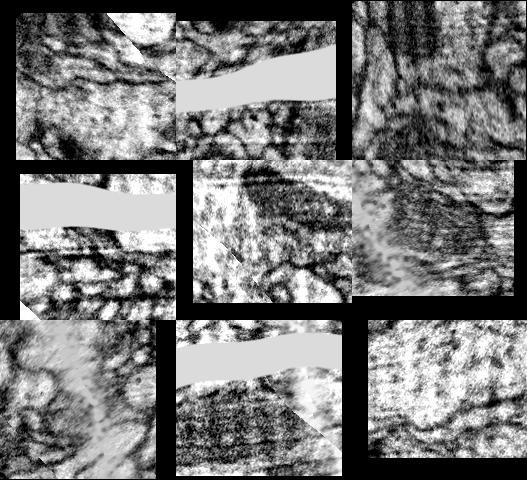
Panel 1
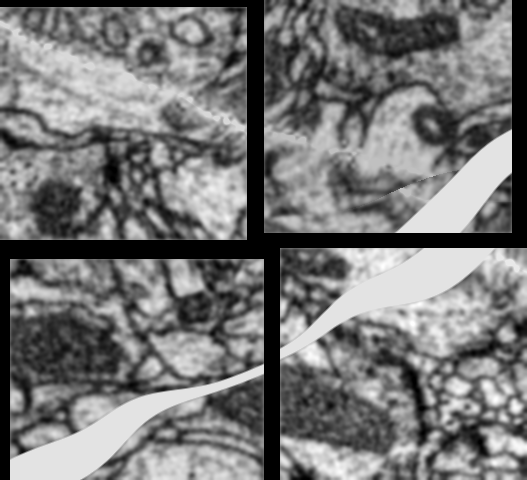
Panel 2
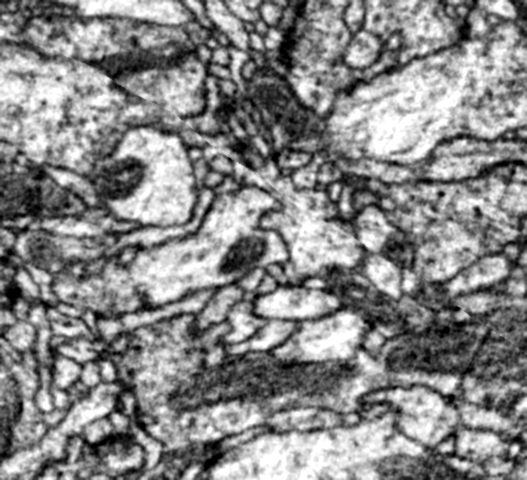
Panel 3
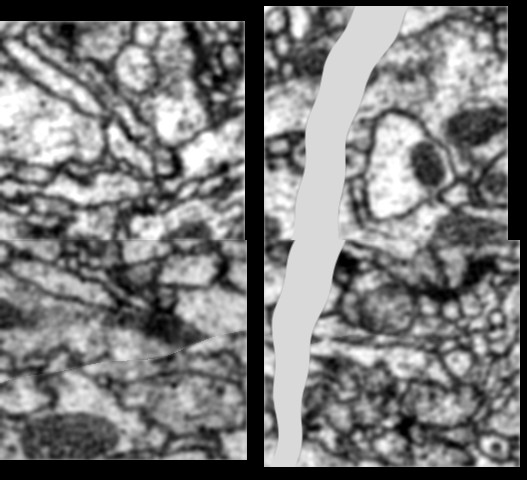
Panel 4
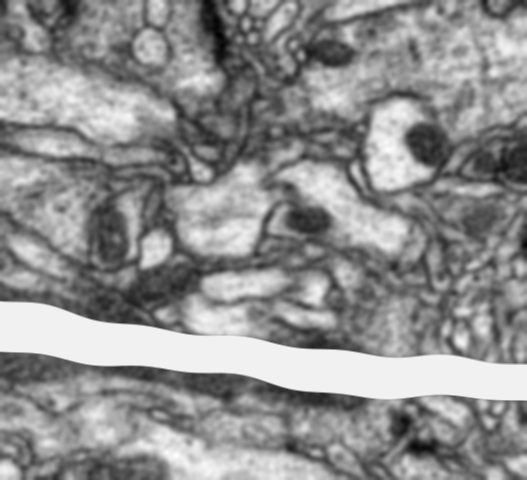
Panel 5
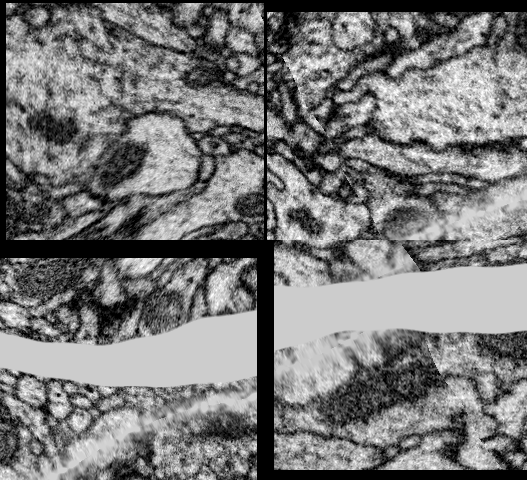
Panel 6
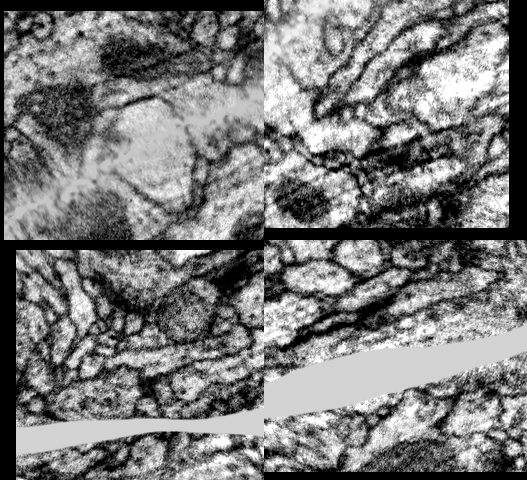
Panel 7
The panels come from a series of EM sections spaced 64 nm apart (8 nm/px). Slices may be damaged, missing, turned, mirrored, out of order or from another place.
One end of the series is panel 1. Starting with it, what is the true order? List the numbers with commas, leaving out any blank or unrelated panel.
1, 2, 3, 5, 6, 4, 7

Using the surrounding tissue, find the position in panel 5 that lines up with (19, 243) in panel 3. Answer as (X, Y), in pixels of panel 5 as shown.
(515, 206)

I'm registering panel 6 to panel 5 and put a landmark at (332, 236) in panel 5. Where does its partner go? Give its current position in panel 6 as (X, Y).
(227, 219)

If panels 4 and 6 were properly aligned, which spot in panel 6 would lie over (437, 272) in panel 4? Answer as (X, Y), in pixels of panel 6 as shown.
(111, 299)

